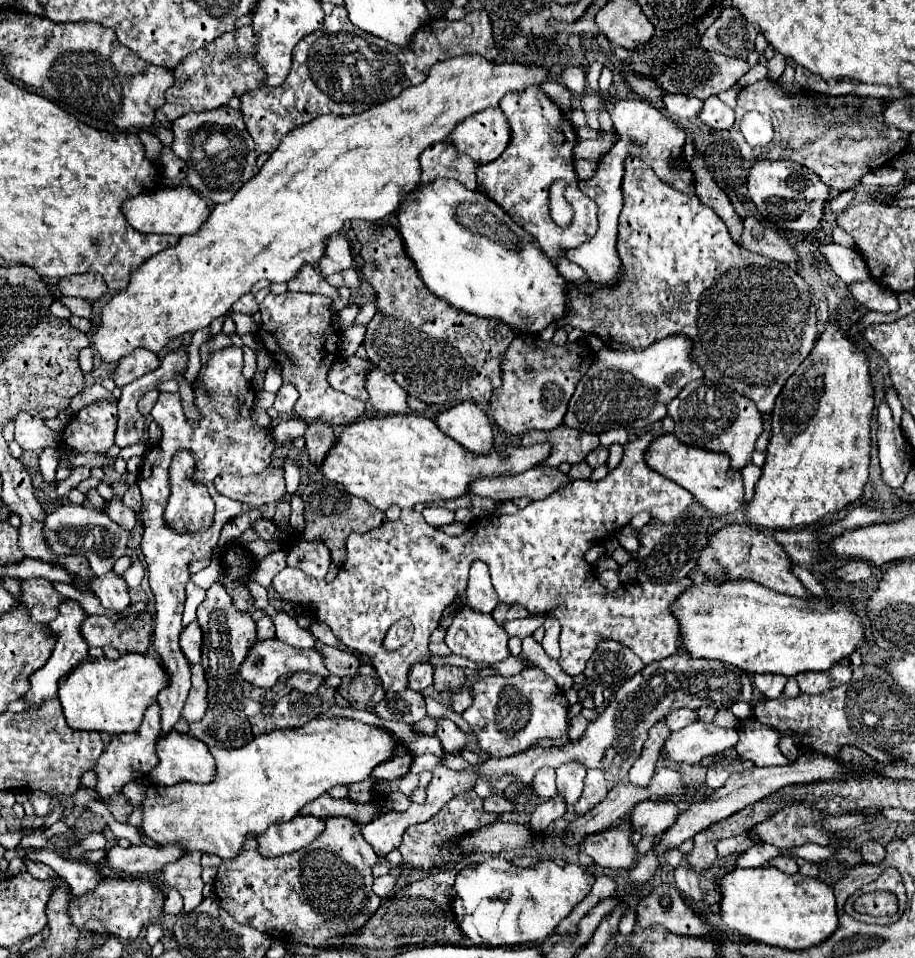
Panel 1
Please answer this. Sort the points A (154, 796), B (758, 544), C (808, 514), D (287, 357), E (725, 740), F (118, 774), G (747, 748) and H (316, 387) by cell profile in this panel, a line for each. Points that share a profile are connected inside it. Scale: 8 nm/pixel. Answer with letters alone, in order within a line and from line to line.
A
B
C
D H
E
F
G

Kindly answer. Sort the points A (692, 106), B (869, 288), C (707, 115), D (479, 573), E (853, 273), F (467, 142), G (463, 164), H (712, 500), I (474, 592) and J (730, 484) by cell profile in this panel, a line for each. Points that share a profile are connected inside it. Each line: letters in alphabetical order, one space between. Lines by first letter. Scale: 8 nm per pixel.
A
B
C
D I
E
F
G
H J

